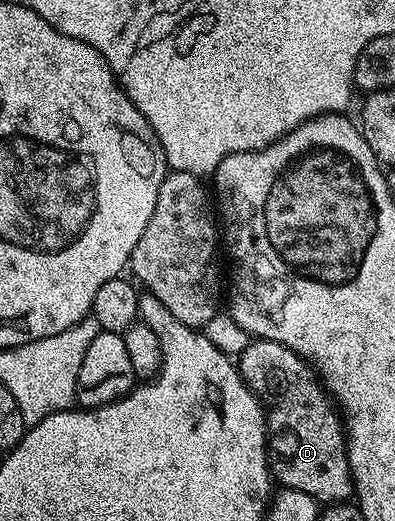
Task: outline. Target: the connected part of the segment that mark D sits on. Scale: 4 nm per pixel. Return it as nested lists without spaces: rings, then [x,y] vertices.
[[[259,338],[250,341],[248,348],[239,355],[239,369],[245,385],[260,398],[261,405],[267,411],[269,464],[274,479],[284,489],[307,492],[307,496],[317,499],[321,504],[341,504],[352,499],[355,494],[353,469],[349,466],[349,447],[343,418],[335,409],[324,385],[315,377],[312,365],[291,348]]]

